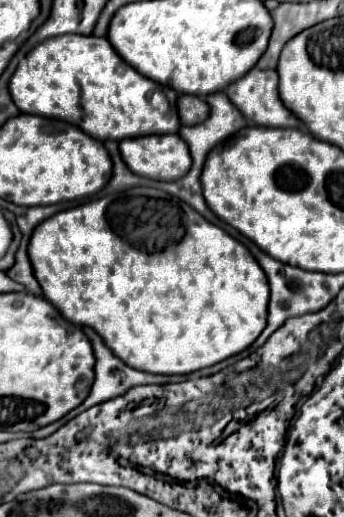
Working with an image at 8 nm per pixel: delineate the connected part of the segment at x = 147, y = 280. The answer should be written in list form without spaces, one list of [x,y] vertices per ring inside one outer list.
[[[130,188],[124,190],[122,194],[108,194],[98,200],[92,200],[88,204],[58,212],[44,222],[40,222],[30,238],[28,244],[28,258],[34,270],[34,276],[44,292],[44,298],[54,304],[66,320],[88,326],[96,330],[104,344],[120,356],[120,360],[126,360],[132,368],[138,368],[142,372],[152,372],[152,374],[188,374],[212,364],[218,364],[242,350],[246,350],[262,332],[266,326],[266,308],[268,308],[268,294],[270,288],[266,288],[266,278],[262,276],[262,270],[258,268],[258,262],[246,252],[246,246],[234,240],[230,234],[226,234],[222,228],[210,224],[206,218],[202,218],[196,210],[192,210],[188,204],[182,200],[168,196],[162,190],[156,188]]]

